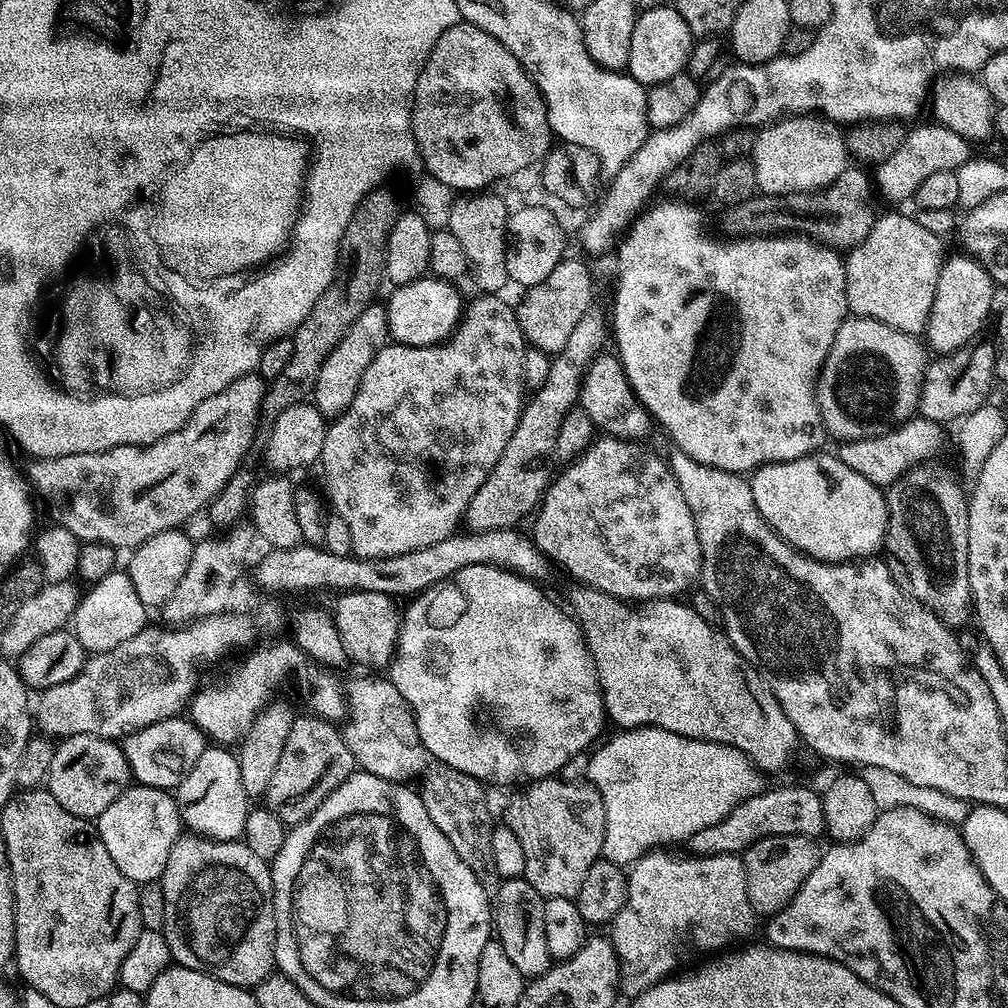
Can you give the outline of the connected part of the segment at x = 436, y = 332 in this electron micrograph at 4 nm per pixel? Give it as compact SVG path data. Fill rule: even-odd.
M425 278L399 285L393 291L396 293L386 300L391 339L397 344L409 344L419 348L448 340L462 319L460 292L456 288L459 287L455 283L439 278Z

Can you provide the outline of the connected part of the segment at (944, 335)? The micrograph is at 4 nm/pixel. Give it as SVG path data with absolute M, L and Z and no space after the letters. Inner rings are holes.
M968 254L949 255L938 274L934 306L926 329L927 347L931 351L933 348L936 354L955 354L971 345L988 320L988 311L992 308L992 288L992 274L980 265L979 260Z

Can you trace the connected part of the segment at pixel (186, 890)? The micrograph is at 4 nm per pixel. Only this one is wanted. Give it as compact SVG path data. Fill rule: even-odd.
M182 834L170 846L166 870L158 883L166 898L166 922L162 929L172 960L181 968L205 972L239 988L255 989L276 968L276 915L269 861L258 858L247 844L235 840L209 840Z

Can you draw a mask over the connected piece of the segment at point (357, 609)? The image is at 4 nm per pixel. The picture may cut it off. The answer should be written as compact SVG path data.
M345 592L337 595L336 630L342 646L346 650L349 661L364 668L384 668L391 665L396 654L396 646L400 639L401 613L396 612L397 601L386 594L377 592Z

